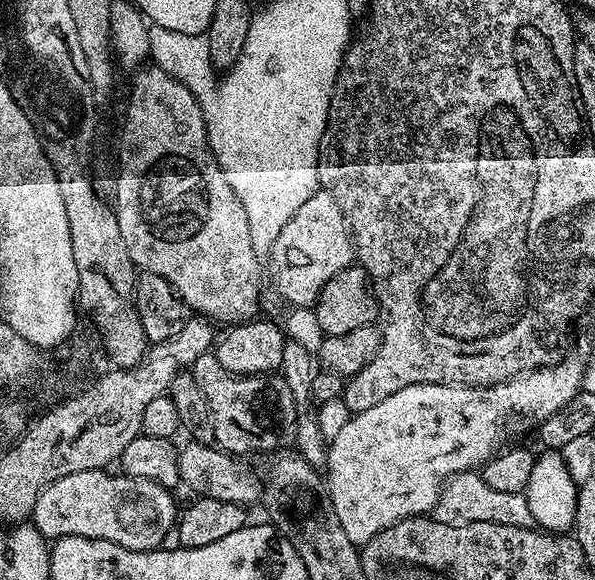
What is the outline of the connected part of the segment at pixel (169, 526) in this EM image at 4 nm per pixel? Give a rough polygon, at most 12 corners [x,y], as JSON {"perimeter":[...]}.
{"perimeter":[[94,469],[39,492],[48,539],[81,535],[160,548],[177,525],[172,490]]}

